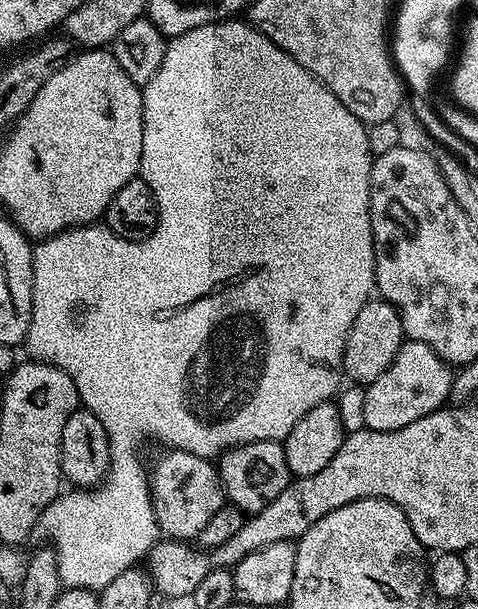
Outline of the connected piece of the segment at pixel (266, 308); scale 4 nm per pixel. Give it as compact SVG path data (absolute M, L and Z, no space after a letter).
M233 17L221 19L218 23L207 23L169 38L166 57L162 57L162 65L158 65L158 73L154 73L154 77L150 77L150 81L143 84L142 90L144 93L144 132L142 133L142 161L140 162L139 178L144 179L146 185L150 185L156 198L156 230L145 239L123 239L114 234L107 225L95 222L82 227L69 227L66 231L60 231L56 235L49 235L48 238L39 240L32 248L32 312L30 313L28 336L24 338L23 342L23 346L28 347L27 358L29 360L48 363L51 367L62 369L62 373L66 373L66 377L70 377L70 381L74 381L83 410L94 413L94 417L98 417L98 421L102 421L102 425L106 429L108 448L110 449L110 473L105 475L103 483L87 489L69 490L69 495L67 493L61 494L53 503L49 503L47 509L42 513L42 527L48 530L48 535L52 538L50 540L51 546L58 557L58 573L61 584L65 588L82 589L85 587L87 591L97 593L106 585L110 585L110 581L114 581L114 577L118 577L118 573L122 573L128 567L137 566L141 562L139 559L143 560L161 538L160 526L156 524L152 508L150 479L146 474L146 467L140 464L139 447L147 439L157 439L158 442L165 443L163 445L165 448L194 453L203 459L215 460L225 451L235 447L237 443L253 443L267 439L282 441L288 436L290 429L294 429L294 425L298 425L298 421L302 421L302 417L306 417L306 413L310 413L310 409L314 409L314 405L327 403L337 394L338 388L341 386L339 383L340 379L342 380L344 346L346 345L346 337L350 333L350 325L354 325L354 317L358 317L362 305L366 305L376 291L376 254L374 253L374 237L370 221L370 201L372 200L370 177L372 176L374 156L368 144L368 127L361 123L358 117L354 117L354 113L350 113L350 109L346 109L346 105L342 105L342 101L338 101L338 97L334 97L334 93L330 93L330 89L326 89L326 85L322 85L322 81L318 81L309 71L302 69L302 65L298 65L298 61L294 61L294 57L287 55L281 47L274 45L274 41L270 41L270 37L266 37L261 31L255 31L251 23L243 18Z

